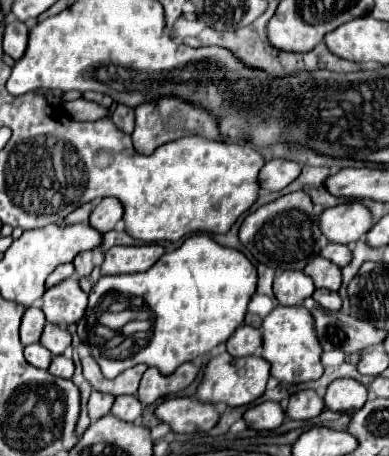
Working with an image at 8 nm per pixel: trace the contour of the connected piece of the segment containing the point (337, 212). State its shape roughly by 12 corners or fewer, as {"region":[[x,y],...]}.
{"region":[[345,202],[319,216],[329,242],[357,242],[369,232],[371,212]]}

